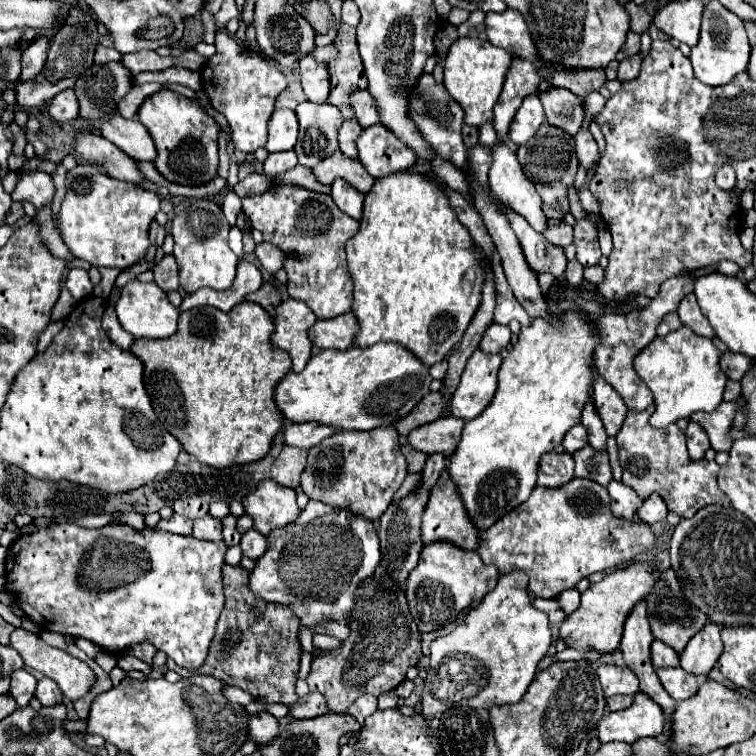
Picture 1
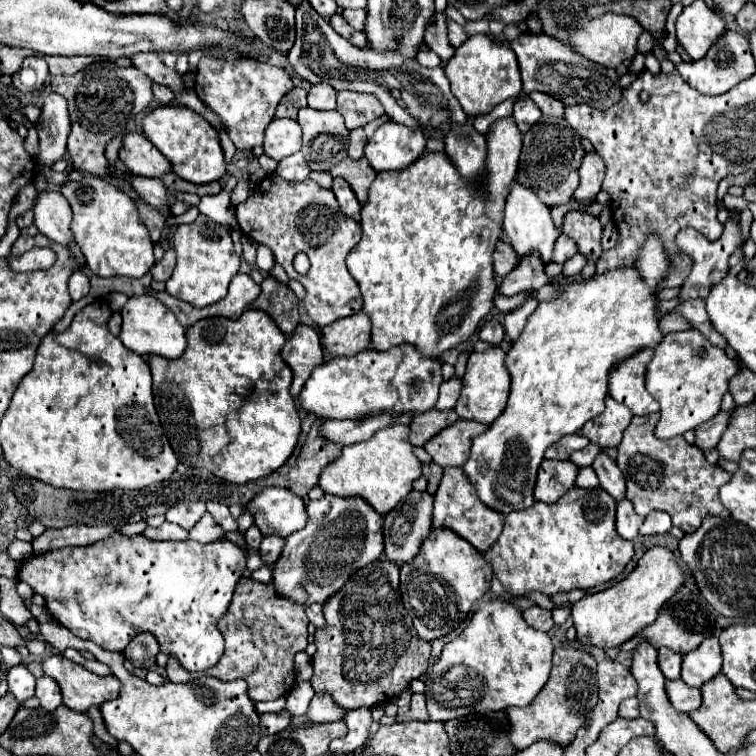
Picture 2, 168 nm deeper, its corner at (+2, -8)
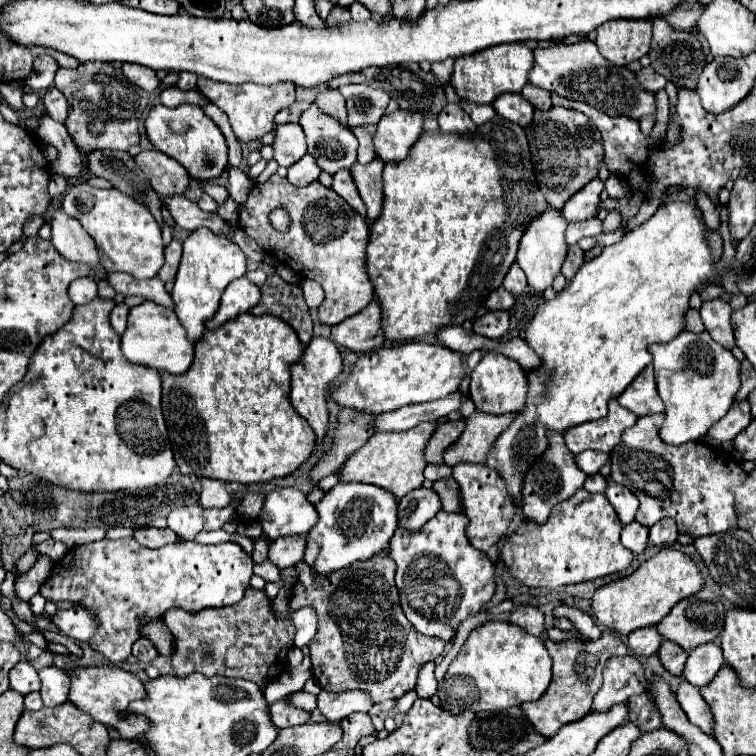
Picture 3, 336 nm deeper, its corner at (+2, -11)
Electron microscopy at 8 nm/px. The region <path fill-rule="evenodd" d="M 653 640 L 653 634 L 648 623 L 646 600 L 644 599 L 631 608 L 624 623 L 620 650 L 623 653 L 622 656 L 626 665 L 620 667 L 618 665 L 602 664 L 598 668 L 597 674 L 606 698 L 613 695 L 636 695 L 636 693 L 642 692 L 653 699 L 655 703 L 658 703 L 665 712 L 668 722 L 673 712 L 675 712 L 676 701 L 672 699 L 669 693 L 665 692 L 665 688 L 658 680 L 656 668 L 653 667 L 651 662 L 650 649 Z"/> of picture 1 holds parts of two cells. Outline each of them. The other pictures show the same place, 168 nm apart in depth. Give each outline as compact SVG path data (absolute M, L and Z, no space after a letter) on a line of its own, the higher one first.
M646 600L636 603L626 617L623 635L620 641L620 650L622 651L623 660L625 660L626 667L629 667L635 673L639 681L640 692L647 694L649 698L653 699L655 703L665 712L667 722L671 719L673 712L675 712L676 701L672 699L669 693L665 692L665 688L658 680L656 668L651 662L650 649L653 644L653 634L651 633L650 625L648 623Z
M600 665L597 674L605 697L613 695L636 695L640 692L639 681L629 667Z

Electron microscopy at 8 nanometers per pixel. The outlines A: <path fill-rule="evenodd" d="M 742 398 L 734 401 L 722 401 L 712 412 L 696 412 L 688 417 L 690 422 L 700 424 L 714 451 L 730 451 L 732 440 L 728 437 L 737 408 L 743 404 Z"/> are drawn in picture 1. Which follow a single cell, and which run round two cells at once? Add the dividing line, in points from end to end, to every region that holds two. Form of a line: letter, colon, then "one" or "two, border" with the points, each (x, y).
A: one

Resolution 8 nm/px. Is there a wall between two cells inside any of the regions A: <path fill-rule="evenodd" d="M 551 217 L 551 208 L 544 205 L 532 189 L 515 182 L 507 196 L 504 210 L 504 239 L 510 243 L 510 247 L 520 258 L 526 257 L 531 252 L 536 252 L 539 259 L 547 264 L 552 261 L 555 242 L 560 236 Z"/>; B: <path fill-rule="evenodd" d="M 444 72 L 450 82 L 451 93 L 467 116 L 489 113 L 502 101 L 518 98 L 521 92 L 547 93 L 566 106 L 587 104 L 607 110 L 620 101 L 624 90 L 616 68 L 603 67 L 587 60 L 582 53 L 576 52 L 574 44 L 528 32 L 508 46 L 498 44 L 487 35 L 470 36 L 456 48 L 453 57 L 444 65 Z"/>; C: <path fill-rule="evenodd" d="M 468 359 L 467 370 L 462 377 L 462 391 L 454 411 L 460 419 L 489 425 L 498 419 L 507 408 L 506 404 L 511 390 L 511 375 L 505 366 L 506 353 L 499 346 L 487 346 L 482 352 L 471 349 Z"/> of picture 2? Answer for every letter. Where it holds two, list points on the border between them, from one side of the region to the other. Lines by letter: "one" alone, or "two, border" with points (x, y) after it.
A: one
B: two, border (509, 45), (518, 63), (522, 91)
C: one

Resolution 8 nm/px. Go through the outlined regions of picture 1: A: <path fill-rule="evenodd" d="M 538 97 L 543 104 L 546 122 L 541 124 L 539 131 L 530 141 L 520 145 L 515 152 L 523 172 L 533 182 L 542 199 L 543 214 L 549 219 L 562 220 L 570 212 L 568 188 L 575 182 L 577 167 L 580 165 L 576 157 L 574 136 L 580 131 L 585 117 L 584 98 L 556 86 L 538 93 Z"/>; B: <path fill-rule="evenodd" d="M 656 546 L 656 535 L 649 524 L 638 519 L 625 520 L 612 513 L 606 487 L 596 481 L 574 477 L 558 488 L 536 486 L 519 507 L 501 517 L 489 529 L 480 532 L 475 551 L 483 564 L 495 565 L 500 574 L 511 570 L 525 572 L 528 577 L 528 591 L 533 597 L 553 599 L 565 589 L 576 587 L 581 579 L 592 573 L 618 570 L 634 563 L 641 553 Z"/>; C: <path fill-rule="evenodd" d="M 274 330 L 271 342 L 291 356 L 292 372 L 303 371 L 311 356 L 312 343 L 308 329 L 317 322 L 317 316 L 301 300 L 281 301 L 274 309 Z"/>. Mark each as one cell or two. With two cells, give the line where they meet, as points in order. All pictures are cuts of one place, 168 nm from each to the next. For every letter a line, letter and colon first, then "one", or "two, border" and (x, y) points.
A: two, border (545, 122), (559, 128), (573, 136)
B: one
C: one

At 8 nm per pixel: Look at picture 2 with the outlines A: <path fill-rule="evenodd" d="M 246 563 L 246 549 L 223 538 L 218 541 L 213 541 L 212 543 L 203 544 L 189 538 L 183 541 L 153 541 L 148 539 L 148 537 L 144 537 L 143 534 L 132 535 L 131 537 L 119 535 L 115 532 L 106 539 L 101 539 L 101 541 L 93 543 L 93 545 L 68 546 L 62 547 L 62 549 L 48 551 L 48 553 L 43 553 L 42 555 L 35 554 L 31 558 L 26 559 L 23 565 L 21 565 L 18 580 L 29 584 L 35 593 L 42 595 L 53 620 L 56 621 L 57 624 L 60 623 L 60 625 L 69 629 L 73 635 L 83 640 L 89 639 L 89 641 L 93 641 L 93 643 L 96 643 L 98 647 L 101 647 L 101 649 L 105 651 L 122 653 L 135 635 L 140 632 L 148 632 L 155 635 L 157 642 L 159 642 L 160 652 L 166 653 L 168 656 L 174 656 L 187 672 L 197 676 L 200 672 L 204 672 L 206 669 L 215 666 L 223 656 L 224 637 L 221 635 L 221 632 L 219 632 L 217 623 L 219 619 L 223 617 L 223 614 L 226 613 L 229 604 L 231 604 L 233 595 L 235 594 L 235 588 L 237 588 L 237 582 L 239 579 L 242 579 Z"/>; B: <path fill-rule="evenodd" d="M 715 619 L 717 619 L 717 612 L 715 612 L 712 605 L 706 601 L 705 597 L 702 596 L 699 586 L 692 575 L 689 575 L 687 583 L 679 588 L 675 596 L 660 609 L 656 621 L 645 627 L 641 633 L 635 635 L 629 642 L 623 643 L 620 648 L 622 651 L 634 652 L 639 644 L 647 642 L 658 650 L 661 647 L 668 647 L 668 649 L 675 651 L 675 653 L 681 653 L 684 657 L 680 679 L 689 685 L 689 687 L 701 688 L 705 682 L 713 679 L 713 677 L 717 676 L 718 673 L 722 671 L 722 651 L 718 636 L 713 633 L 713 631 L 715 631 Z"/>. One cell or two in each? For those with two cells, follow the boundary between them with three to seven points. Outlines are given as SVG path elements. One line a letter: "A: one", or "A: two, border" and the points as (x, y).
A: one
B: two, border (714, 635), (707, 636), (684, 656)

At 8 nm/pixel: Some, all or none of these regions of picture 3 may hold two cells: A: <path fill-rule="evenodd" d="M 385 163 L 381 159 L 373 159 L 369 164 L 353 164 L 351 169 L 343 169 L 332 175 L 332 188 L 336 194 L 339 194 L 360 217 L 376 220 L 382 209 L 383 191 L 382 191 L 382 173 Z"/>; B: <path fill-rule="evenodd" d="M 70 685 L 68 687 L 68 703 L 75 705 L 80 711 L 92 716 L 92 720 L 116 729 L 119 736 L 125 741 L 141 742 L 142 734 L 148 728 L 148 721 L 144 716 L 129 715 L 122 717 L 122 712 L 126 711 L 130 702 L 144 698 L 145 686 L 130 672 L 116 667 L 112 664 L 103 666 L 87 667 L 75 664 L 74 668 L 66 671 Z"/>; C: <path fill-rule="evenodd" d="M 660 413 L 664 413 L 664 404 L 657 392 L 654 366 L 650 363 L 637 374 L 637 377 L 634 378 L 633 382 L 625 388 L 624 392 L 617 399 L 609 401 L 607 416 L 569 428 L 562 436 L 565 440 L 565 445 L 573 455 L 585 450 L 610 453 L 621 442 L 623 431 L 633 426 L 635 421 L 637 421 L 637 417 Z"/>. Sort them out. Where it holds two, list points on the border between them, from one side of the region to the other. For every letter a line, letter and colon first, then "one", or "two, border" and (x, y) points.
A: two, border (350, 169), (351, 179), (365, 206), (366, 217)
B: one
C: two, border (617, 399), (616, 401), (620, 405), (630, 409), (637, 416)

